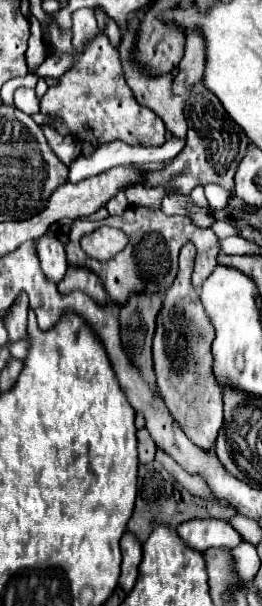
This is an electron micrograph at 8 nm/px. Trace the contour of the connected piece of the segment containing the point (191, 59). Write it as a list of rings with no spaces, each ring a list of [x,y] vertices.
[[[189,34],[185,42],[185,56],[179,62],[179,74],[173,80],[173,94],[185,96],[193,84],[203,78],[205,70],[205,42],[199,34]]]

